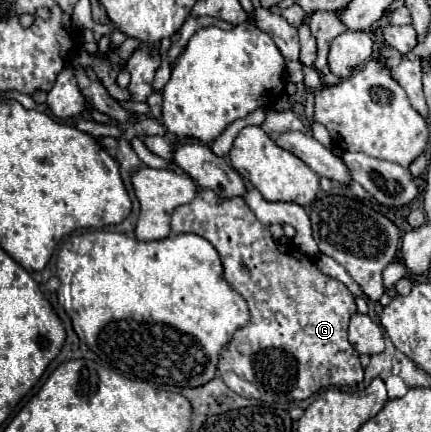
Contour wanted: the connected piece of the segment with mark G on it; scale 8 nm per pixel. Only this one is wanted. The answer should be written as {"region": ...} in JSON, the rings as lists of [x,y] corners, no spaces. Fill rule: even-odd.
{"region":[[[199,190],[195,200],[179,206],[171,216],[171,232],[183,234],[193,232],[209,240],[217,252],[221,254],[225,278],[227,282],[243,294],[249,304],[251,322],[237,330],[231,342],[223,348],[219,366],[233,370],[239,378],[251,382],[259,392],[265,394],[267,402],[291,402],[305,400],[313,396],[317,390],[327,386],[357,386],[363,382],[363,368],[359,362],[359,354],[347,340],[347,326],[351,314],[357,312],[355,296],[349,294],[347,286],[339,280],[323,274],[317,264],[305,258],[303,252],[285,250],[271,238],[267,226],[263,226],[251,208],[243,202],[243,198],[221,200],[213,190]],[[239,344],[249,344],[251,354],[241,354]]]}

